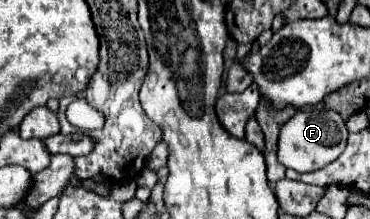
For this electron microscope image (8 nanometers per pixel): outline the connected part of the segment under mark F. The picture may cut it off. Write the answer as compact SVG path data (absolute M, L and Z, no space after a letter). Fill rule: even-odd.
M324 109L324 111L298 111L286 125L280 129L278 141L278 161L284 167L290 167L298 173L308 173L322 169L324 165L332 163L344 151L348 139L348 129L340 113Z

